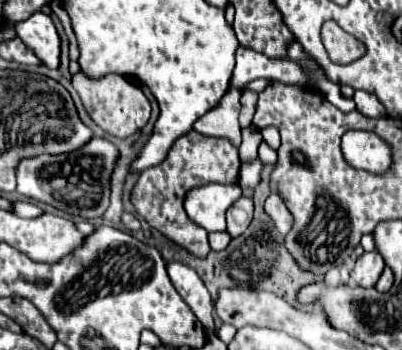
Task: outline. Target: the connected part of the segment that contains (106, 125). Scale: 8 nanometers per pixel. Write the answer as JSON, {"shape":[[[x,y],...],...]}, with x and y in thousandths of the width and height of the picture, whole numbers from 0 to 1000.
{"shape":[[[197,203],[182,214],[182,249],[201,271],[201,289],[221,317],[226,340],[281,391],[331,386],[371,346],[371,283],[356,271],[351,249],[321,237],[306,214],[276,209],[251,226],[226,226],[206,214],[206,203]]]}

